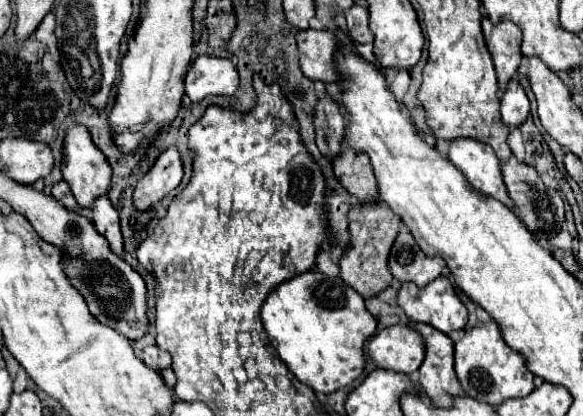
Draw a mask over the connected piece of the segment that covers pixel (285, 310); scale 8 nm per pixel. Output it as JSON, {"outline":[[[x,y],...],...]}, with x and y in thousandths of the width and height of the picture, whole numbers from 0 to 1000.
{"outline":[[[527,651],[472,690],[448,738],[448,767],[496,892],[557,950],[616,911],[626,887],[626,815],[647,796],[647,767],[630,748],[619,709],[588,671],[564,671],[551,651]]]}

